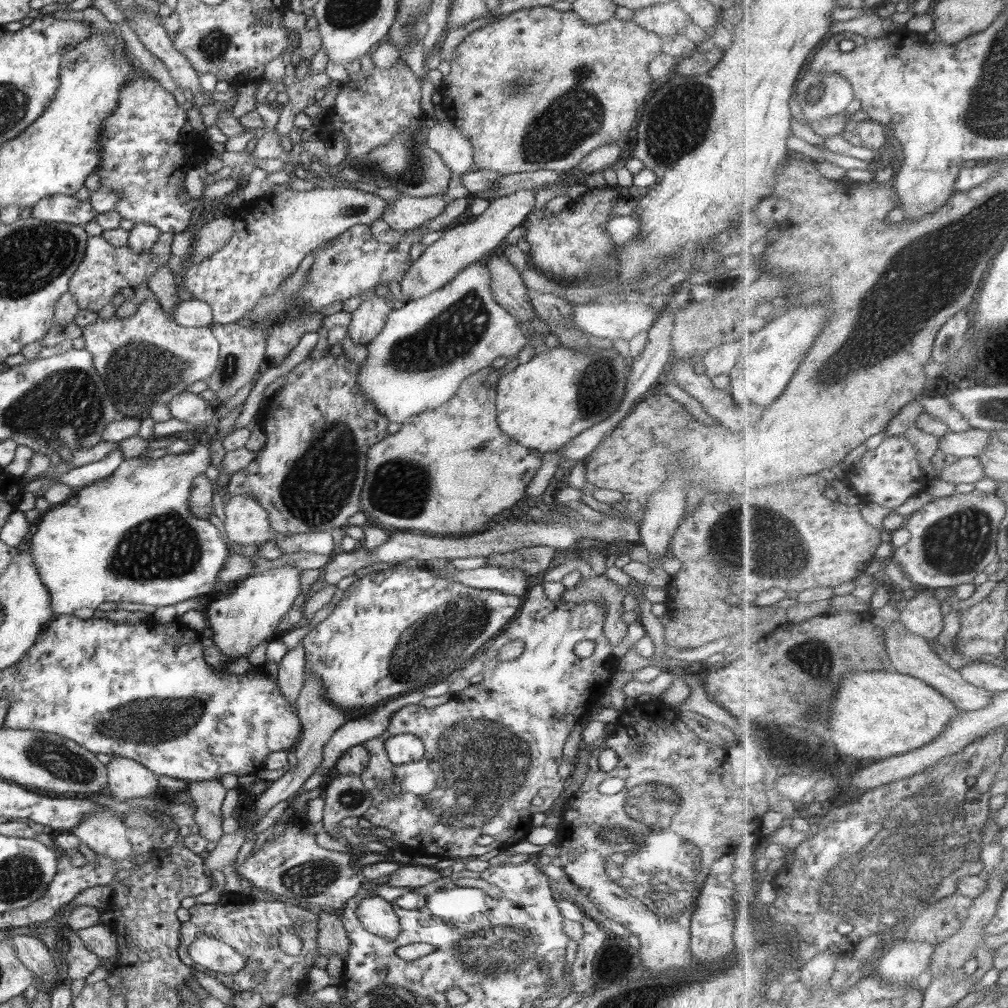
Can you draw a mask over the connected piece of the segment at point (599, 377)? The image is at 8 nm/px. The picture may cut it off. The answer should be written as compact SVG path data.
M555 346L530 361L519 364L512 372L496 379L498 426L522 446L544 452L560 452L578 434L610 418L624 394L632 359L610 349L578 351Z

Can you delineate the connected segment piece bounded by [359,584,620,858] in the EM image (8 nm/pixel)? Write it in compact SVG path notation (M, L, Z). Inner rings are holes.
M533 585L524 594L522 606L519 608L515 620L508 625L503 631L494 637L494 642L489 648L486 648L486 656L490 659L486 659L484 663L484 669L480 676L472 681L469 686L466 686L462 691L455 695L452 701L447 701L443 705L435 706L434 708L426 708L420 706L420 704L408 704L400 708L398 711L392 714L388 728L376 736L361 744L369 752L369 762L366 769L360 774L360 778L367 788L368 794L374 798L370 808L361 817L363 823L371 826L382 826L382 828L388 828L395 834L393 841L399 843L402 850L410 854L425 855L425 856L436 856L444 858L452 858L454 856L461 857L477 857L490 852L490 850L498 848L506 848L512 845L518 840L525 839L527 836L528 829L531 828L532 815L535 812L546 812L549 808L551 809L556 802L558 802L563 791L568 787L569 780L565 780L558 774L558 768L564 759L562 749L564 743L572 728L579 724L584 716L590 714L593 711L595 705L599 702L606 693L609 681L611 677L618 670L616 667L616 661L620 658L613 654L613 646L608 638L604 635L603 625L605 622L605 616L607 608L600 607L604 606L603 600L586 600L580 603L571 603L559 600L549 600L544 594L542 585ZM511 640L521 640L524 642L524 650L522 654L512 661L498 661L498 651L504 644ZM589 640L594 642L594 652L591 656L586 658L579 658L574 653L574 648L578 642ZM398 734L414 734L418 736L422 742L424 742L425 753L424 758L417 762L410 764L402 764L400 766L392 765L386 758L386 752L384 749L385 740L391 736Z

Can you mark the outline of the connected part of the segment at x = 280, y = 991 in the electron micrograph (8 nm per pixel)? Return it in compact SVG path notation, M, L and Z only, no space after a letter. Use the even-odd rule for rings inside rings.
M225 898L215 904L194 904L189 908L190 920L181 923L180 946L178 946L178 956L181 962L187 964L190 969L196 969L206 974L217 977L222 984L232 991L240 993L246 990L257 991L263 999L263 1004L274 1006L274 1003L286 995L293 995L298 992L298 982L302 982L304 977L308 977L308 972L314 967L315 957L318 955L318 917L319 911L310 909L304 905L297 905L294 902L282 899L280 901L253 900L253 902L242 903L230 901ZM298 925L297 932L302 940L302 949L298 955L288 955L280 949L278 937L281 930L292 928ZM200 936L214 937L226 944L229 944L242 954L247 960L244 971L236 976L222 976L210 970L204 970L200 964L194 963L190 959L187 948ZM255 971L267 972L266 979L262 982L255 981L252 975Z

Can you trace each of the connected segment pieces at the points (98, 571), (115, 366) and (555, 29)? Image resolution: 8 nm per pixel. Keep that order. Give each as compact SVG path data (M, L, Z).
M198 443L190 446L190 449L183 453L167 454L160 458L149 457L146 462L139 457L124 459L110 477L76 490L68 501L53 506L49 511L42 514L42 520L38 524L38 532L34 532L34 536L28 542L31 545L31 556L38 568L38 573L40 573L40 579L50 591L52 611L55 612L56 616L72 614L74 610L79 608L93 608L95 610L103 602L132 602L132 604L146 604L146 606L156 607L172 606L172 604L183 604L186 600L200 596L200 594L208 596L215 590L218 573L226 563L226 559L229 558L232 548L222 540L220 530L212 524L210 519L199 518L190 512L188 502L190 491L193 490L193 481L199 474L206 472L208 466L212 464L210 453L212 452L210 452L208 444Z
M155 297L144 300L137 308L129 317L121 318L115 314L108 319L98 317L94 323L82 328L84 349L92 354L94 368L108 386L108 394L121 417L144 417L154 404L168 404L176 394L186 391L193 382L208 380L216 370L219 358L220 343L211 327L180 326L164 312Z
M535 7L532 9L518 10L496 22L488 22L486 28L474 30L468 34L456 48L449 63L452 69L448 72L440 90L440 106L446 112L454 125L462 131L470 140L473 147L473 160L475 167L480 170L494 170L498 174L509 175L518 172L532 170L556 170L560 172L570 171L580 164L580 160L586 157L598 146L609 146L622 142L622 138L632 130L632 124L636 122L636 112L640 104L644 104L644 98L652 92L652 76L647 67L656 55L662 53L661 38L655 33L650 33L634 24L634 22L610 18L601 24L588 25L584 23L573 11L558 12L552 7Z

